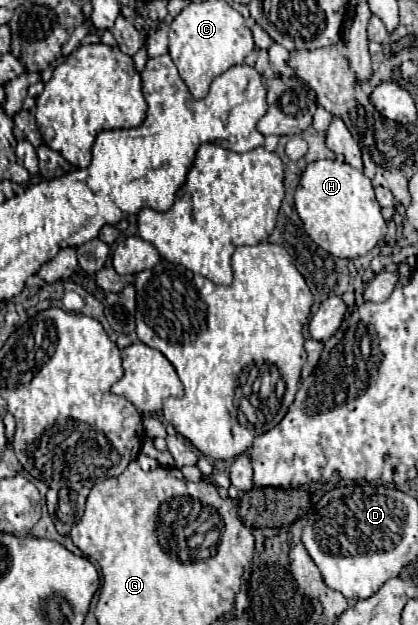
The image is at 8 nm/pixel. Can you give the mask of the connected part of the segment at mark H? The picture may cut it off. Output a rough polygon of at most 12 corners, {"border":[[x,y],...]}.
{"border":[[312,162],[294,206],[336,258],[366,256],[386,220],[364,172]]}

